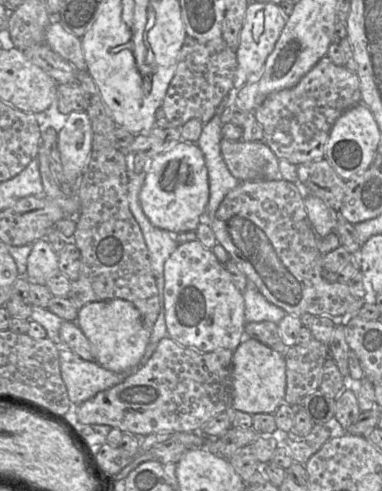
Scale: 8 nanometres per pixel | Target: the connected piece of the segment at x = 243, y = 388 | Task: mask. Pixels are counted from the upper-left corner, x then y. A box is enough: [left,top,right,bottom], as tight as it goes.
[231,336,286,414]

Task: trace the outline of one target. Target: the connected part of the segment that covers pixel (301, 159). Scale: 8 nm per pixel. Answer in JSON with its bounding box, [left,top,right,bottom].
[254,55,361,166]

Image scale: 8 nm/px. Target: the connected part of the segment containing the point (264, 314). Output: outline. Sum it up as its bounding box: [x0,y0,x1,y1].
[243,280,287,323]

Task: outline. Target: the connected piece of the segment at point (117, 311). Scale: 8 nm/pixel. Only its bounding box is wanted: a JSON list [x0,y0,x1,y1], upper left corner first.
[77,299,151,374]

